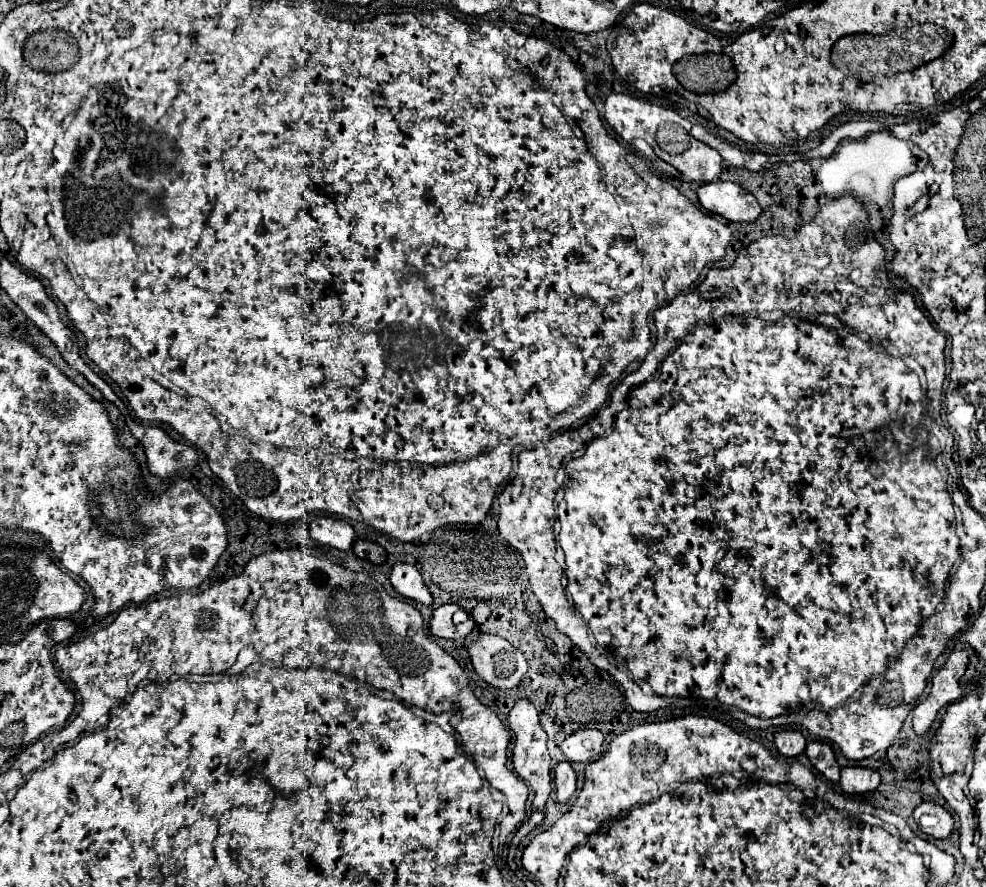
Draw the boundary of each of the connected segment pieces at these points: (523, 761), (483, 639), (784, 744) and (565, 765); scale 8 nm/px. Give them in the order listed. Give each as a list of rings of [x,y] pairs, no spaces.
[[[517,700],[513,710],[509,712],[509,728],[515,732],[515,748],[513,748],[513,768],[517,776],[531,786],[535,792],[533,808],[545,808],[545,802],[551,794],[551,770],[549,770],[549,752],[547,752],[547,734],[539,724],[539,714],[529,700]]]
[[[481,634],[469,646],[469,658],[477,674],[499,690],[519,686],[527,674],[527,660],[523,652],[499,636]]]
[[[783,730],[783,732],[777,732],[775,734],[775,746],[777,750],[787,756],[787,758],[795,758],[799,756],[805,746],[807,746],[807,740],[803,738],[801,732],[795,732],[795,730]]]
[[[559,762],[555,766],[555,792],[557,792],[557,802],[567,802],[575,794],[575,770],[571,768],[569,762]]]

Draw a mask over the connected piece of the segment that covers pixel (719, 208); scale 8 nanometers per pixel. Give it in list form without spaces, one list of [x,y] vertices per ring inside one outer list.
[[[711,182],[697,190],[699,202],[705,210],[727,218],[731,222],[753,222],[761,214],[761,206],[753,194],[733,182]]]

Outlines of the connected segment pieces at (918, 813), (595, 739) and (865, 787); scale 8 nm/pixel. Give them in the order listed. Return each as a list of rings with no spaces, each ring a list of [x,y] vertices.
[[[933,802],[919,804],[913,812],[913,818],[915,818],[919,830],[927,836],[947,838],[953,832],[953,816],[945,808],[937,806]]]
[[[583,728],[567,736],[561,744],[561,750],[569,762],[589,762],[603,754],[603,742],[605,736],[599,730]]]
[[[843,768],[839,784],[845,794],[865,794],[865,792],[873,792],[879,786],[879,782],[881,782],[881,778],[875,770]]]

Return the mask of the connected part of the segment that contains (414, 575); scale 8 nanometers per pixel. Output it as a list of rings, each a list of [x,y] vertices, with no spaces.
[[[403,562],[395,564],[391,570],[391,584],[403,598],[415,600],[425,606],[433,604],[431,592],[427,590],[425,582],[421,580],[421,574],[417,572],[417,568],[411,564],[403,564]]]

